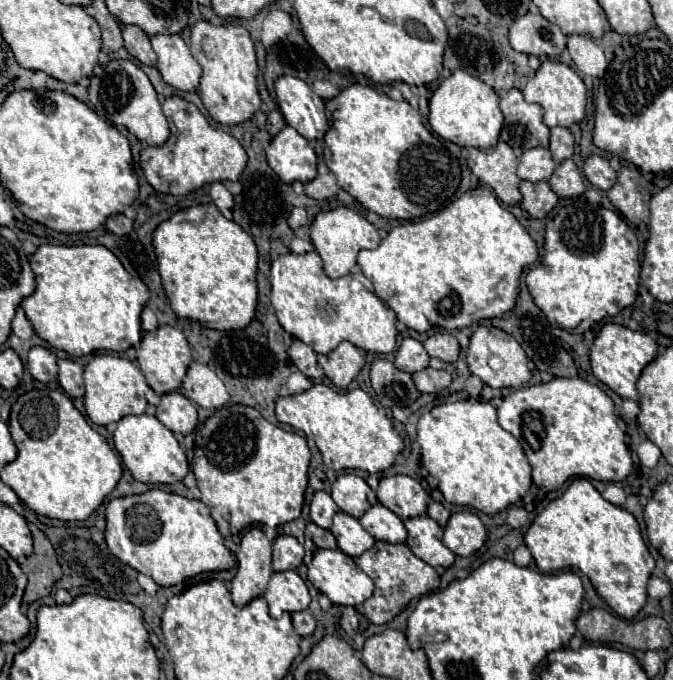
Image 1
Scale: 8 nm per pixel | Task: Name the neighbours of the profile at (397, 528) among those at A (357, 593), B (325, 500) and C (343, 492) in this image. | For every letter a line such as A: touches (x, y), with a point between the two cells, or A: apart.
A: apart
B: apart
C: touches (367, 509)

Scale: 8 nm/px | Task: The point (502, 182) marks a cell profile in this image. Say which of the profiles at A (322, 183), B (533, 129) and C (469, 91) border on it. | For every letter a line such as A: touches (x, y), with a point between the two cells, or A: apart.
A: apart
B: touches (509, 146)
C: touches (482, 148)

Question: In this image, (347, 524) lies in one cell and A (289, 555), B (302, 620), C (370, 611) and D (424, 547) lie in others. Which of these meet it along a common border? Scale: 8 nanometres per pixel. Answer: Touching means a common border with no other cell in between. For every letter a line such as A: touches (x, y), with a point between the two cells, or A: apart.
A: apart
B: apart
C: touches (367, 549)
D: apart

